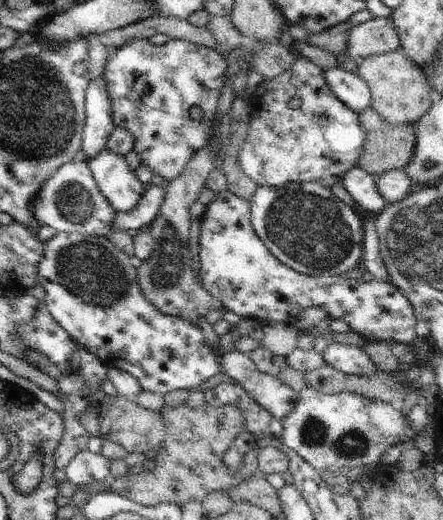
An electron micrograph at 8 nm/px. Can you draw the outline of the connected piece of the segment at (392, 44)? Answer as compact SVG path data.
M373 18L367 23L356 25L347 41L347 55L362 61L371 55L381 55L401 49L394 19Z

